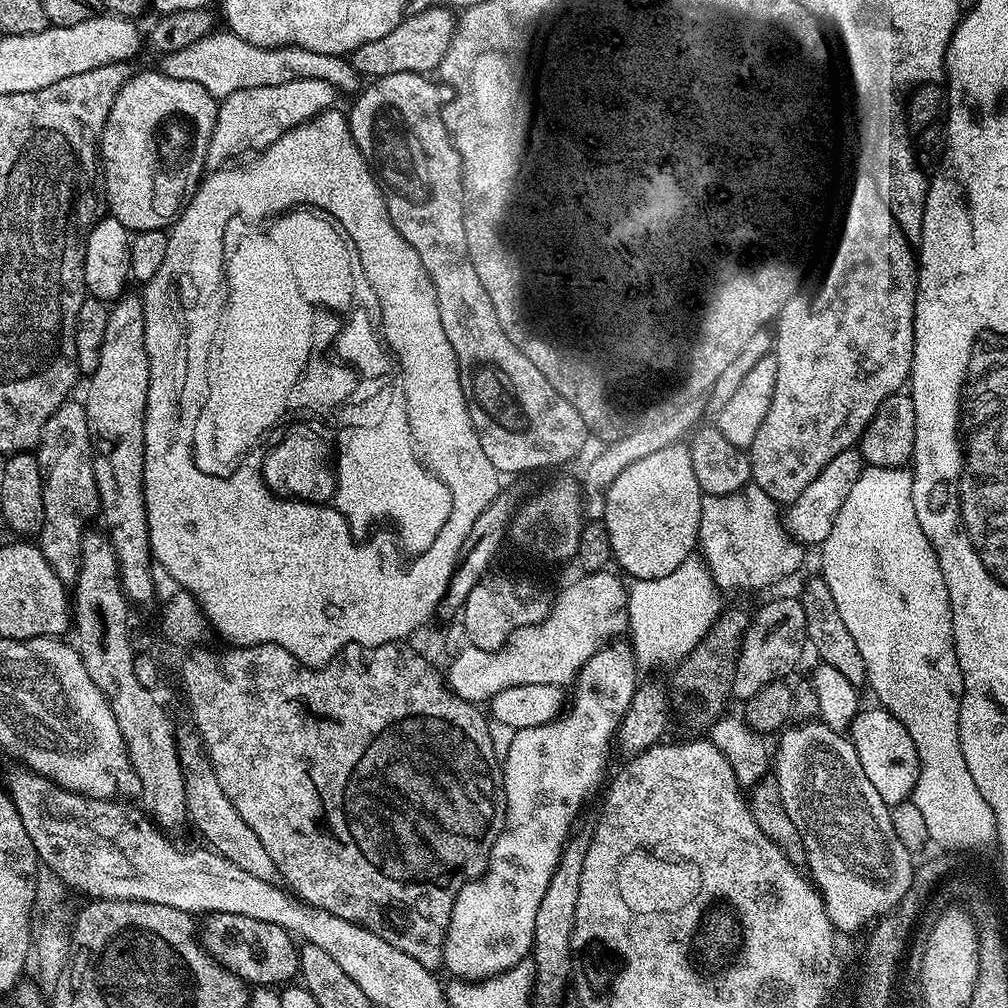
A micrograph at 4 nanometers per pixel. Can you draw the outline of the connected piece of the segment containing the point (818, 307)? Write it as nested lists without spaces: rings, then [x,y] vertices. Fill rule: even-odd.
[[[864,170],[856,176],[856,181],[851,181],[848,196],[848,209],[844,212],[844,225],[840,228],[840,241],[836,244],[836,253],[828,264],[828,273],[824,281],[813,292],[797,291],[782,306],[779,316],[774,321],[774,355],[778,362],[778,378],[774,382],[774,398],[770,402],[770,410],[766,410],[766,418],[762,426],[758,426],[758,434],[754,434],[754,442],[748,452],[748,460],[752,463],[751,483],[760,487],[775,500],[777,505],[787,506],[798,498],[802,492],[818,476],[822,466],[834,454],[842,454],[842,450],[856,448],[861,433],[874,416],[880,403],[887,396],[901,391],[909,383],[912,371],[912,346],[914,344],[914,302],[916,301],[916,273],[918,260],[914,255],[914,248],[910,245],[909,237],[904,235],[902,229],[896,224],[896,219],[890,214],[890,206],[882,202],[882,194],[878,194],[876,179],[871,171]]]

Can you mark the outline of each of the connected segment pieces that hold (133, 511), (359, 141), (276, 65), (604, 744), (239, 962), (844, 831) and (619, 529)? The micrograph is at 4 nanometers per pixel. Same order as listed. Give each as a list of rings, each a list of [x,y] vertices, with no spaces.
[[[124,294],[109,307],[106,334],[102,338],[102,354],[98,358],[98,366],[90,373],[89,380],[92,381],[88,384],[88,397],[83,397],[82,403],[92,443],[94,482],[100,495],[99,515],[102,520],[104,516],[103,527],[112,528],[110,539],[116,551],[125,596],[133,605],[148,604],[156,596],[156,580],[152,577],[154,557],[148,537],[148,515],[144,501],[144,419],[150,386],[150,362],[146,354],[144,301],[139,295]]]
[[[399,72],[375,77],[369,83],[372,85],[368,89],[365,87],[355,97],[357,100],[353,102],[352,109],[347,109],[348,128],[368,167],[390,197],[390,211],[397,228],[406,242],[418,252],[422,266],[426,266],[426,274],[430,274],[430,282],[434,282],[438,314],[442,314],[442,330],[449,332],[450,346],[460,367],[468,413],[482,442],[483,453],[500,474],[552,468],[555,464],[574,459],[583,450],[590,430],[582,422],[582,414],[578,414],[578,410],[574,410],[574,406],[570,406],[570,402],[566,402],[566,398],[550,386],[546,374],[542,374],[542,370],[538,370],[538,366],[534,366],[534,362],[530,362],[530,358],[526,358],[526,354],[522,354],[522,350],[506,338],[506,330],[502,330],[498,314],[494,314],[494,302],[490,302],[490,294],[486,294],[486,286],[482,286],[482,278],[478,278],[478,270],[474,270],[474,262],[470,262],[461,155],[445,128],[442,99],[436,89],[437,81],[433,80],[422,72]]]
[[[213,30],[208,35],[198,38],[198,42],[182,46],[182,50],[163,53],[159,60],[159,71],[170,78],[198,82],[198,86],[202,86],[217,98],[229,96],[238,90],[250,90],[254,86],[278,86],[290,77],[318,78],[322,82],[330,82],[330,86],[340,94],[352,91],[355,93],[362,84],[360,73],[353,70],[351,63],[342,56],[318,54],[314,50],[289,44],[282,48],[263,48],[254,42],[246,42],[227,30]]]
[[[617,638],[611,642],[605,643],[603,648],[596,651],[594,658],[590,658],[590,662],[586,662],[586,666],[582,666],[582,670],[576,674],[574,687],[571,689],[573,692],[570,692],[570,707],[567,711],[557,716],[555,720],[550,721],[548,724],[530,726],[529,728],[518,728],[511,733],[512,741],[508,744],[508,753],[503,753],[502,756],[504,797],[506,798],[504,825],[498,834],[498,842],[494,842],[494,846],[492,847],[492,857],[488,860],[488,869],[484,871],[480,879],[472,880],[471,883],[464,886],[458,894],[458,898],[452,907],[448,933],[444,939],[443,967],[445,969],[449,968],[449,970],[452,971],[451,975],[453,977],[469,982],[489,980],[491,976],[500,976],[503,972],[509,972],[515,964],[521,964],[523,960],[529,959],[532,951],[532,943],[534,942],[534,918],[538,918],[538,906],[542,906],[542,898],[546,895],[546,886],[550,886],[550,878],[558,866],[564,844],[574,831],[574,825],[572,825],[572,823],[575,822],[576,815],[583,810],[584,803],[588,800],[588,795],[599,786],[600,779],[603,778],[604,771],[608,768],[608,755],[612,752],[612,740],[614,744],[614,737],[617,735],[620,722],[624,719],[624,715],[628,713],[628,707],[638,687],[636,675],[638,675],[636,656],[632,652],[631,643],[624,638]]]
[[[213,912],[205,915],[203,920],[198,932],[201,944],[219,964],[226,966],[226,970],[233,972],[245,984],[284,986],[293,981],[290,979],[297,977],[300,970],[300,948],[294,936],[282,926],[234,913]]]
[[[819,719],[796,722],[792,725],[794,725],[793,728],[791,726],[785,727],[779,733],[780,745],[777,746],[776,750],[774,748],[774,775],[782,790],[782,802],[786,806],[786,814],[790,814],[794,826],[798,826],[798,834],[802,834],[806,868],[816,887],[819,888],[821,896],[824,897],[824,905],[828,911],[832,927],[840,934],[856,932],[863,924],[871,925],[880,920],[881,917],[895,911],[911,888],[914,861],[912,862],[912,856],[908,853],[907,846],[900,841],[900,836],[896,833],[896,824],[892,821],[893,809],[882,802],[878,790],[874,790],[870,778],[866,778],[866,773],[862,770],[862,762],[858,762],[858,754],[854,750],[851,739],[847,735],[830,730],[830,726],[826,726]]]
[[[677,442],[665,446],[662,450],[634,462],[614,478],[602,498],[602,522],[610,534],[612,559],[617,565],[620,563],[621,573],[629,572],[632,580],[666,578],[666,574],[674,574],[674,570],[678,570],[678,566],[682,566],[682,562],[689,560],[697,551],[699,524],[702,518],[702,493],[698,486],[698,478],[694,474],[694,462],[690,458],[687,443]]]

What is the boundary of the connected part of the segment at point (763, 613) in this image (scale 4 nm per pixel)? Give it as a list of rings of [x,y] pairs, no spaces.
[[[795,595],[780,596],[762,605],[751,617],[740,647],[740,657],[736,663],[735,699],[748,702],[768,683],[787,677],[787,672],[799,662],[807,644],[806,613]]]

